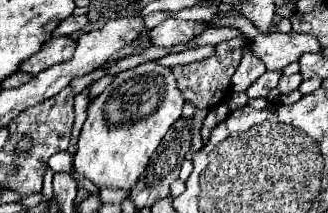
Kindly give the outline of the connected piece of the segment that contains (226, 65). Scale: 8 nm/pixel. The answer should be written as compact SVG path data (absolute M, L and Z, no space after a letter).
M241 34L233 40L219 42L215 46L215 54L201 62L185 64L185 66L171 66L171 72L177 78L177 88L181 90L185 102L193 104L197 110L213 108L213 106L225 102L225 96L231 92L231 76L235 74L235 70L241 62L241 56L243 56L243 48L245 48L243 40L247 40L247 38Z

